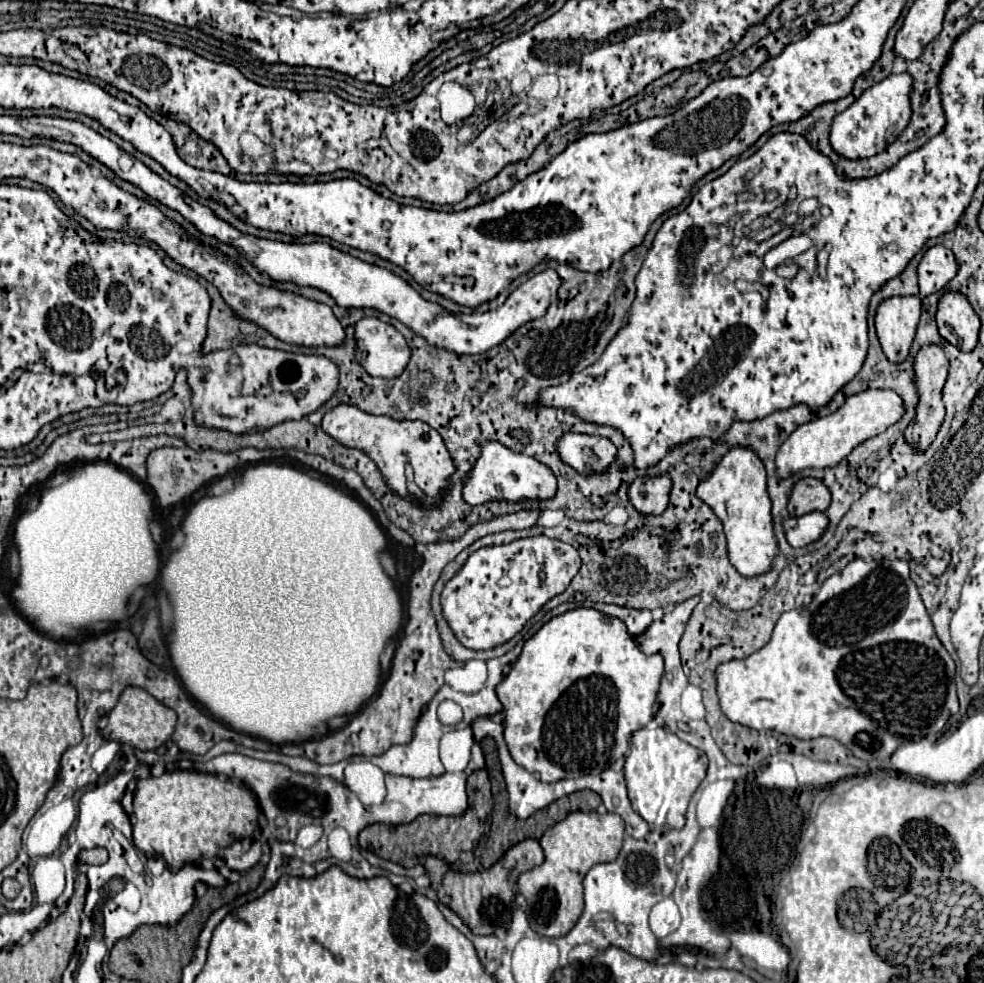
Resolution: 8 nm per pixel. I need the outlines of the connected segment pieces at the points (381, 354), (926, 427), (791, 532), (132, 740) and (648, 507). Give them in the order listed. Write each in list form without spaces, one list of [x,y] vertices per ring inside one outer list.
[[[365,317],[355,325],[355,338],[371,341],[371,345],[367,345],[367,361],[363,365],[369,375],[393,379],[405,371],[411,349],[395,327],[377,317]]]
[[[939,345],[923,347],[915,357],[915,385],[917,385],[917,391],[919,391],[919,407],[917,407],[915,421],[905,431],[905,439],[907,439],[909,445],[917,447],[919,451],[929,449],[929,445],[935,441],[935,437],[939,433],[939,427],[943,423],[945,405],[941,401],[941,389],[943,389],[943,383],[947,379],[947,369],[949,369],[949,359],[945,357],[945,353]]]
[[[819,511],[801,515],[801,517],[791,517],[791,519],[783,521],[787,541],[795,549],[805,547],[805,545],[817,541],[825,533],[827,525],[829,525],[827,515],[825,513],[819,513]]]
[[[127,687],[121,693],[121,699],[115,705],[115,709],[109,713],[109,723],[103,731],[103,737],[109,739],[109,741],[131,745],[131,747],[141,749],[141,751],[155,751],[157,747],[161,747],[171,737],[171,733],[175,729],[175,723],[177,723],[175,711],[171,711],[163,703],[159,703],[145,689]]]
[[[639,477],[629,485],[629,501],[641,515],[661,515],[669,505],[671,479],[661,477]]]

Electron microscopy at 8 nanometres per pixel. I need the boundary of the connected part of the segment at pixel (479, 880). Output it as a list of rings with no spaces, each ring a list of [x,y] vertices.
[[[525,839],[517,845],[513,845],[493,867],[477,873],[459,873],[449,869],[449,865],[433,855],[425,859],[425,871],[431,879],[431,887],[435,889],[439,901],[447,905],[451,911],[455,911],[463,923],[475,933],[475,935],[491,935],[497,927],[509,927],[511,923],[511,905],[515,901],[515,883],[517,877],[523,871],[529,871],[545,861],[543,849],[537,839]]]

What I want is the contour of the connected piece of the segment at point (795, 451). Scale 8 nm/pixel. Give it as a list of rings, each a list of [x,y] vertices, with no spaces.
[[[869,389],[859,395],[851,395],[845,405],[827,415],[819,417],[811,423],[805,423],[797,427],[787,441],[779,447],[775,465],[777,465],[777,477],[787,479],[793,473],[799,473],[803,469],[827,469],[839,465],[857,445],[863,441],[877,437],[883,433],[889,425],[897,423],[905,415],[905,403],[895,391],[881,391],[881,389]]]

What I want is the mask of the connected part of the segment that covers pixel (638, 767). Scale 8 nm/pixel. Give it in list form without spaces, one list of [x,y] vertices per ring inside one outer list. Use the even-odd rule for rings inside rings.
[[[643,727],[633,733],[631,749],[625,761],[625,781],[629,801],[633,809],[651,825],[663,823],[669,829],[681,829],[685,825],[685,811],[691,795],[707,773],[707,757],[701,749],[681,741],[675,733],[663,727]],[[661,807],[667,807],[667,815],[659,817]]]

